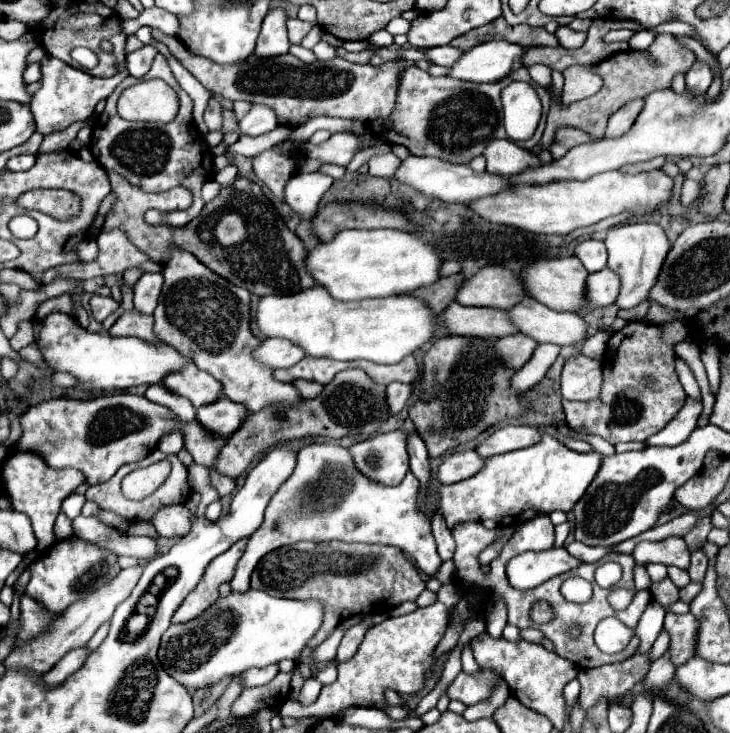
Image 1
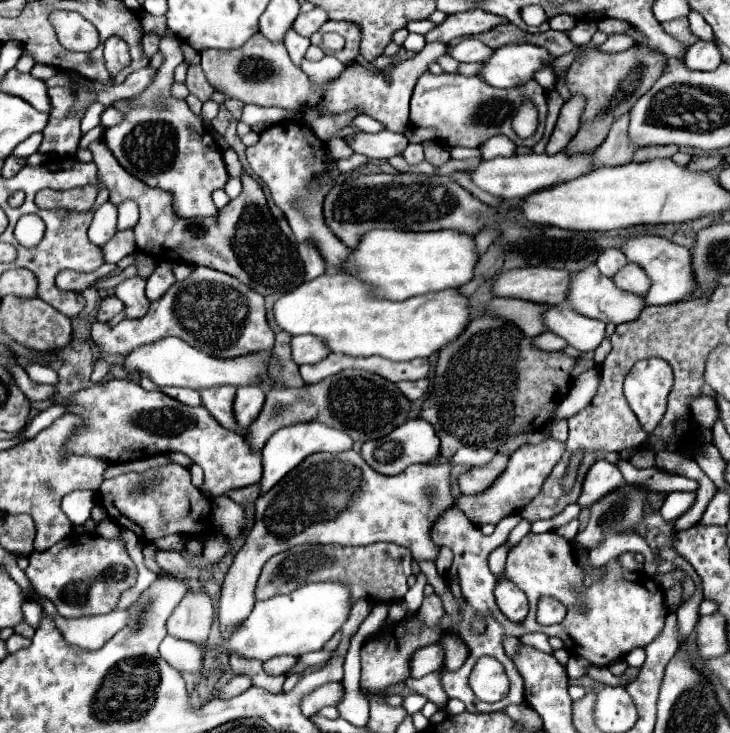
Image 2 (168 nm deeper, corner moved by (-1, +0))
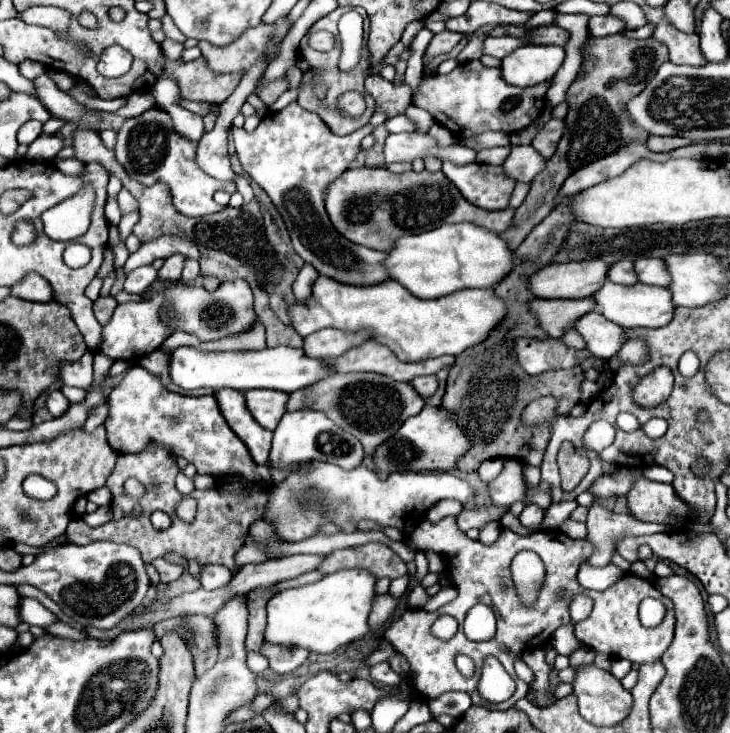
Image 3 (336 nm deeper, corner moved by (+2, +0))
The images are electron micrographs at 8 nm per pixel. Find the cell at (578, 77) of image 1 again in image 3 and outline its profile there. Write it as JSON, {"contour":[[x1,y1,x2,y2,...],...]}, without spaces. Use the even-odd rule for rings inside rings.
{"contour":[[559,118,549,120,549,122,539,130,539,134,535,136,533,148,535,148,541,156,551,158,551,156,555,154,555,150,557,150,557,144,559,144,563,132,565,132,565,122,563,122,563,120,559,120]]}

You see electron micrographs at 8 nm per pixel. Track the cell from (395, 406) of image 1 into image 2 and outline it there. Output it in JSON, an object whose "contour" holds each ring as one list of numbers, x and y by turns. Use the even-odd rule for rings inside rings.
{"contour":[[422,378,422,380,414,380,414,382,398,382,396,386,404,392,404,396,408,398,408,400,418,400,418,398,422,398,424,394,426,394,426,390,428,390,428,380,426,378]]}

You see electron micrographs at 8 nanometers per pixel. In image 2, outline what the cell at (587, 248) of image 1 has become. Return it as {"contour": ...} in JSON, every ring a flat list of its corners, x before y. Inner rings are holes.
{"contour":[[614,248,604,250,604,252,598,256,598,262,596,262,596,266,600,268,600,272,606,274,608,278,616,276,616,272,618,272,620,268,624,268,626,264,628,264,626,256,624,256,620,250,614,250]]}

